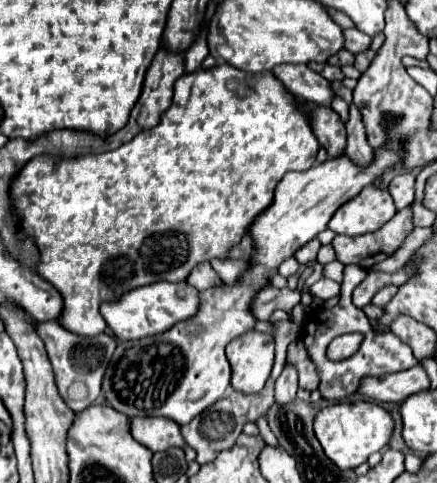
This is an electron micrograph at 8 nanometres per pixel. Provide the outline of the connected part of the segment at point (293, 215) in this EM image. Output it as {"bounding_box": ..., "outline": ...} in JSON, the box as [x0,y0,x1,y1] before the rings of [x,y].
{"bounding_box":[103,139,401,427],"outline":[[[387,139],[383,149],[375,149],[375,159],[367,167],[351,163],[343,153],[339,159],[329,157],[325,163],[313,165],[309,171],[287,173],[275,187],[271,207],[251,225],[249,233],[255,241],[253,263],[243,273],[239,283],[203,291],[201,309],[197,315],[177,323],[163,335],[137,339],[131,343],[119,341],[119,347],[115,349],[103,377],[103,393],[107,403],[115,411],[123,411],[127,417],[165,417],[183,427],[195,415],[219,401],[231,379],[225,347],[235,337],[253,329],[255,317],[251,315],[251,303],[255,293],[265,287],[267,279],[287,257],[293,257],[301,245],[327,229],[329,219],[343,203],[353,199],[365,185],[371,185],[385,171],[393,169],[401,157],[401,141]]]}

